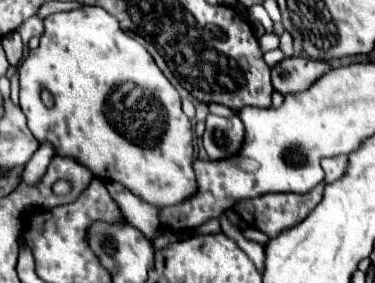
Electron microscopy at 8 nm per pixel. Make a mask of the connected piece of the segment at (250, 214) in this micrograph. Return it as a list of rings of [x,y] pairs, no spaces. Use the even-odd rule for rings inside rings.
[[[324,183],[316,185],[310,193],[304,195],[266,193],[262,197],[240,199],[234,203],[232,209],[268,237],[276,237],[282,231],[302,223],[310,215],[310,211],[322,201],[322,195]]]

